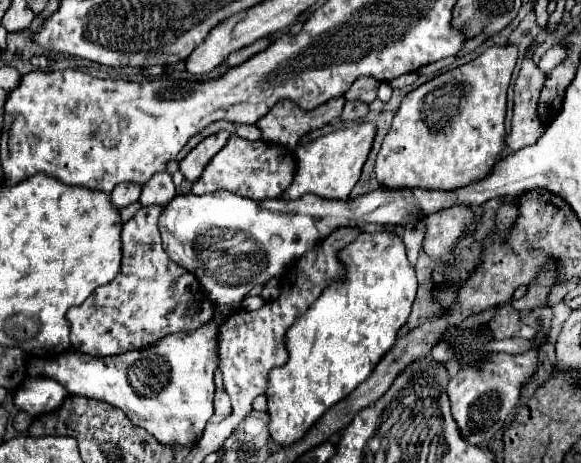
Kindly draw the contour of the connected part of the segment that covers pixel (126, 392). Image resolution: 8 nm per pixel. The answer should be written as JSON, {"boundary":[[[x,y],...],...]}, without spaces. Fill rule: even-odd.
{"boundary":[[[211,319],[205,327],[197,331],[181,331],[181,335],[167,335],[145,347],[145,351],[129,351],[125,355],[111,357],[91,357],[79,351],[61,353],[55,359],[31,359],[27,371],[31,377],[57,379],[71,395],[83,395],[89,399],[105,401],[121,409],[137,427],[143,427],[159,443],[169,445],[195,445],[201,437],[207,421],[213,415],[213,373],[217,369],[217,321]]]}

